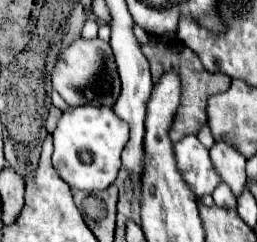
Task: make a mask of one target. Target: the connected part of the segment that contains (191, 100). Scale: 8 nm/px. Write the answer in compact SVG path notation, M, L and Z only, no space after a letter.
M168 41L166 45L146 43L146 45L142 45L142 49L144 49L144 55L148 57L154 81L156 81L156 77L160 77L160 73L164 73L164 69L176 69L176 73L180 73L180 79L182 79L182 103L180 103L180 109L176 113L174 125L170 129L172 141L176 143L176 141L184 139L186 135L196 135L206 125L206 99L214 93L226 91L230 87L232 79L224 73L206 71L200 63L200 59L196 57L196 53L192 53L192 49L188 49L180 41Z

